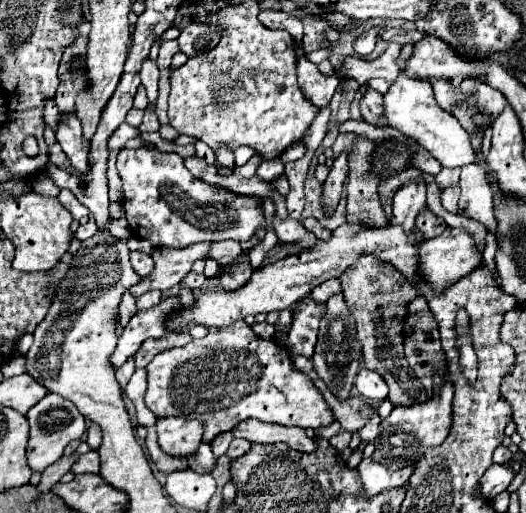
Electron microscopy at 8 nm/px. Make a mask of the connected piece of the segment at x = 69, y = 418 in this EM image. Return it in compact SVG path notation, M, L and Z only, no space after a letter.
M46 394L34 408L28 410L26 418L30 420L30 440L26 448L28 464L32 470L40 470L40 472L46 466L54 464L62 456L64 448L86 432L86 418L78 412L78 408L72 402L56 394Z

